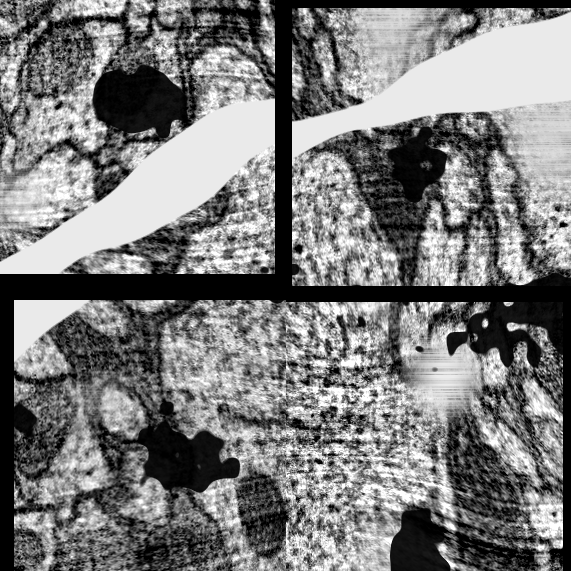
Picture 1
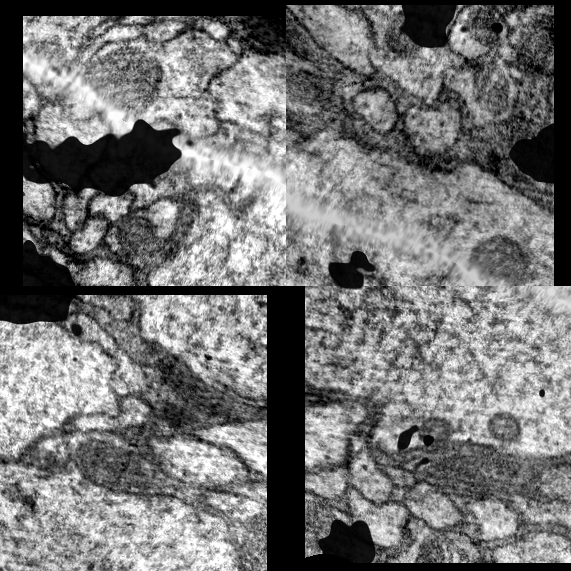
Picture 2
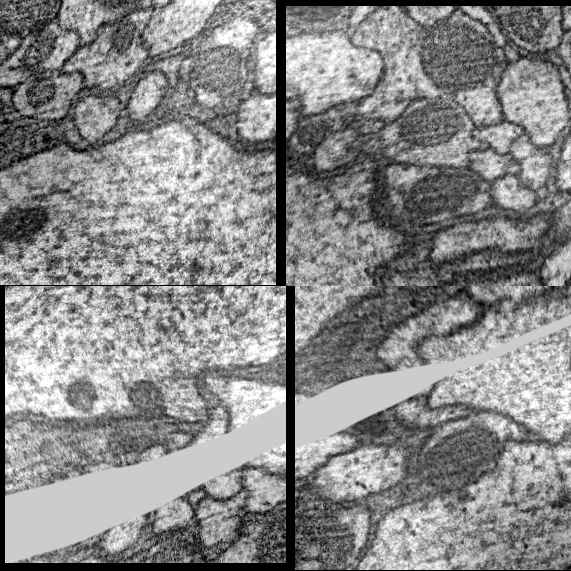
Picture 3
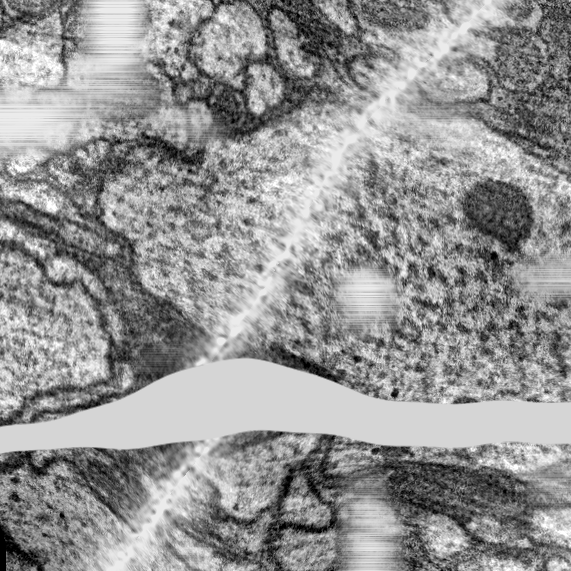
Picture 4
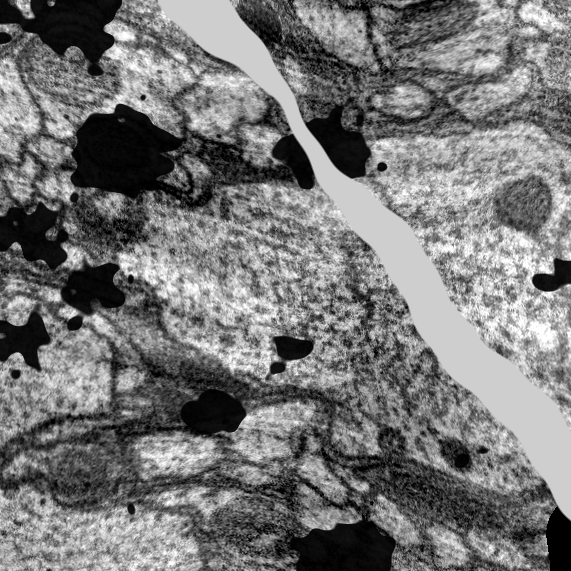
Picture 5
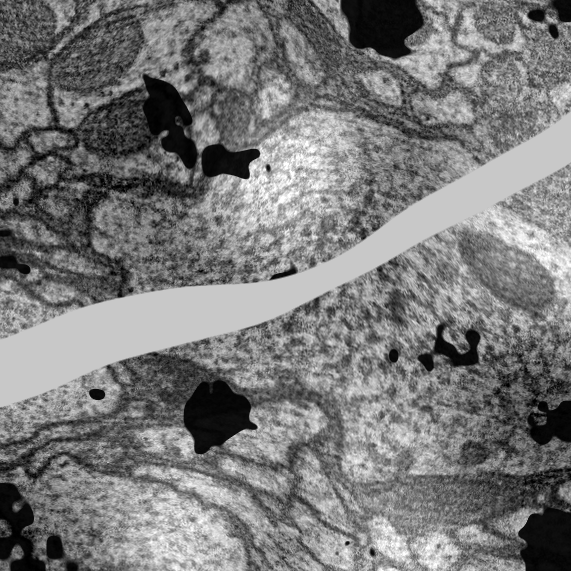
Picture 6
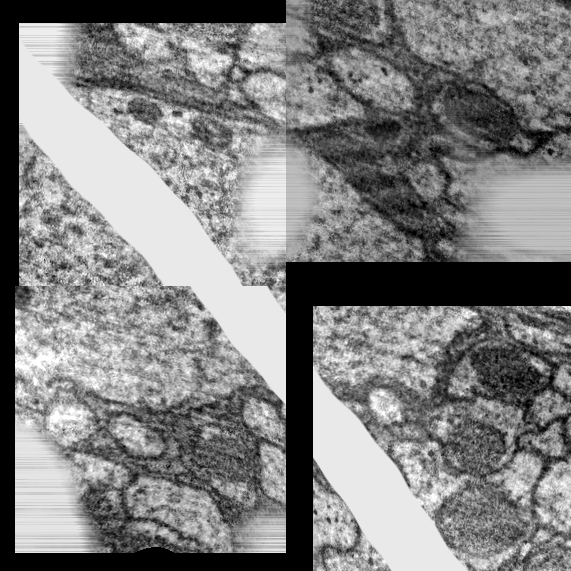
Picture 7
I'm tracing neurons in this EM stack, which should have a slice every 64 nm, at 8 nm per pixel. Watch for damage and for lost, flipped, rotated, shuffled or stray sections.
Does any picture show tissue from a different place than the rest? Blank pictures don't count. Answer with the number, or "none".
none

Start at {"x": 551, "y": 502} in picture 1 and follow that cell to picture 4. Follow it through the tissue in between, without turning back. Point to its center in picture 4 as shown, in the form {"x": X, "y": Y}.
{"x": 444, "y": 536}

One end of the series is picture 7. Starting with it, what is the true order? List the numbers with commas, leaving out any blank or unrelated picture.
7, 3, 2, 5, 4, 6, 1

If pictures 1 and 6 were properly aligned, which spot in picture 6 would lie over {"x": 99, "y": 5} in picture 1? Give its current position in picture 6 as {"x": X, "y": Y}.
{"x": 39, "y": 102}

